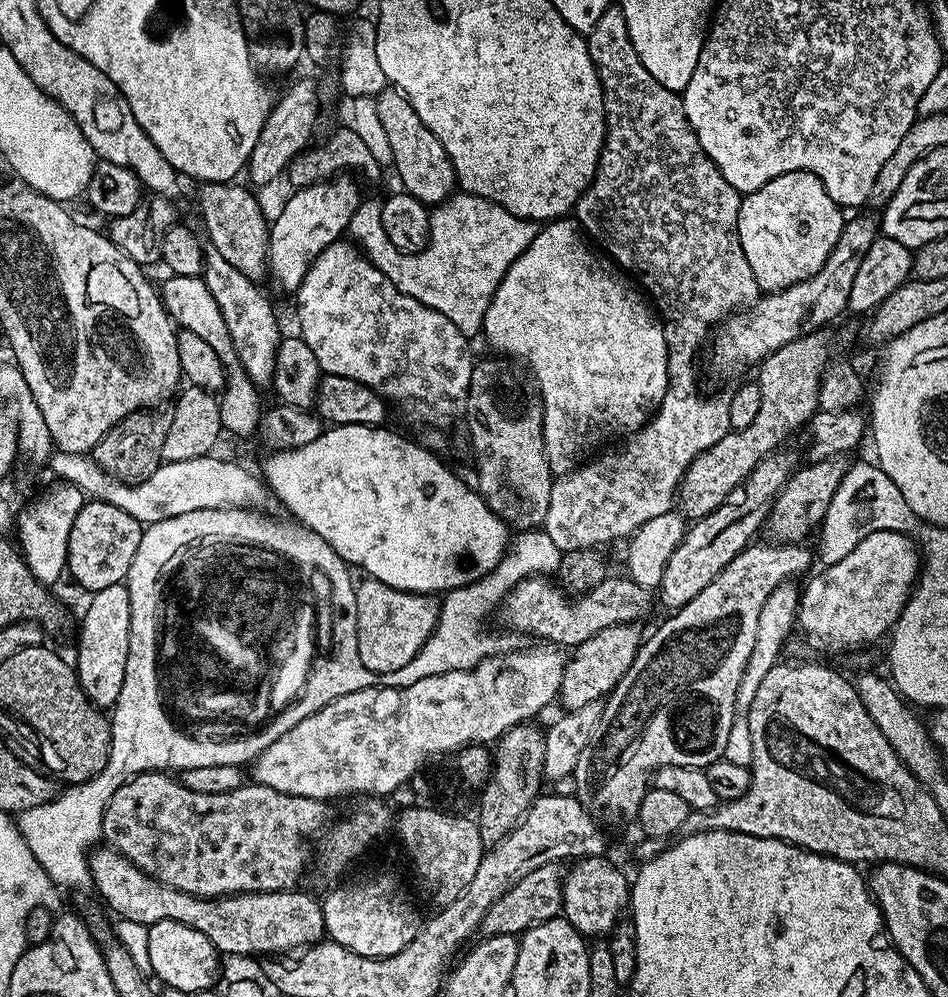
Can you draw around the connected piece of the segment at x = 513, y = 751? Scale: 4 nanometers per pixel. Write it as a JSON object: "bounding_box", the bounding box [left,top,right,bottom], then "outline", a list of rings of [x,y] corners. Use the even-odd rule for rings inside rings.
{"bounding_box":[478,722,545,846],"outline":[[[532,722],[515,724],[495,741],[494,751],[491,753],[492,772],[488,775],[484,787],[478,792],[480,796],[478,823],[485,846],[494,845],[502,838],[506,838],[506,834],[510,834],[510,830],[528,813],[528,807],[534,803],[536,797],[541,795],[540,784],[545,783],[544,732],[536,729],[534,725]]]}

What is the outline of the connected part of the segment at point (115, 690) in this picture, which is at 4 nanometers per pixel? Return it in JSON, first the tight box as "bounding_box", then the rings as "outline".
{"bounding_box":[75,583,130,710],"outline":[[[125,583],[108,586],[91,595],[78,634],[75,672],[81,688],[91,702],[102,710],[115,707],[118,694],[129,675],[130,610],[129,589]]]}

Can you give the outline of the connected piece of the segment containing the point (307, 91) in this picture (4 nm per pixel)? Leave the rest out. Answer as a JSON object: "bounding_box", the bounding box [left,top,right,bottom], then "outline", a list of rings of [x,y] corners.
{"bounding_box":[246,78,318,186],"outline":[[[304,78],[292,85],[280,98],[273,103],[272,110],[262,131],[258,134],[258,140],[254,144],[254,150],[246,165],[246,174],[258,186],[264,186],[276,179],[287,169],[289,161],[303,151],[311,141],[314,124],[318,118],[318,88],[308,78]]]}

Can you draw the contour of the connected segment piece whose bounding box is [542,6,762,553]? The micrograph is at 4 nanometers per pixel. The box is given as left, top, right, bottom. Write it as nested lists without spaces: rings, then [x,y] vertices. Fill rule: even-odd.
[[[620,7],[608,8],[602,14],[602,18],[598,18],[598,26],[594,26],[594,30],[587,33],[586,39],[588,49],[592,52],[592,59],[596,62],[596,71],[600,73],[600,85],[604,91],[604,148],[600,151],[600,161],[596,167],[594,178],[589,182],[588,189],[578,198],[574,216],[579,227],[650,297],[651,303],[654,305],[655,311],[664,326],[666,350],[668,351],[668,357],[666,358],[668,389],[655,416],[643,428],[631,433],[623,441],[623,443],[625,442],[624,452],[608,452],[605,456],[598,457],[593,464],[588,464],[589,462],[581,463],[572,472],[557,475],[553,479],[552,489],[550,490],[550,506],[546,509],[546,518],[542,529],[550,536],[551,541],[562,553],[578,550],[579,548],[605,546],[604,544],[610,543],[611,540],[622,539],[621,541],[623,541],[625,538],[631,537],[632,533],[638,531],[646,522],[650,522],[650,518],[658,518],[658,514],[673,511],[674,501],[678,496],[680,479],[686,474],[690,462],[694,462],[694,458],[698,458],[698,454],[710,450],[710,446],[714,446],[714,442],[722,442],[722,438],[726,438],[726,434],[733,431],[730,426],[728,396],[724,394],[722,396],[703,396],[700,393],[700,384],[696,381],[696,355],[700,352],[700,343],[703,340],[705,343],[709,339],[710,329],[713,326],[731,316],[733,312],[755,304],[762,292],[750,270],[750,262],[746,262],[746,254],[742,250],[738,238],[738,214],[740,213],[742,194],[738,190],[734,190],[734,186],[730,186],[730,182],[726,182],[726,178],[722,178],[718,166],[714,166],[714,162],[702,150],[702,146],[684,113],[683,99],[677,93],[666,90],[666,86],[657,82],[650,74],[650,70],[646,70],[646,66],[642,66],[642,58],[638,58],[638,54],[630,42],[630,34],[626,30],[626,18]]]

